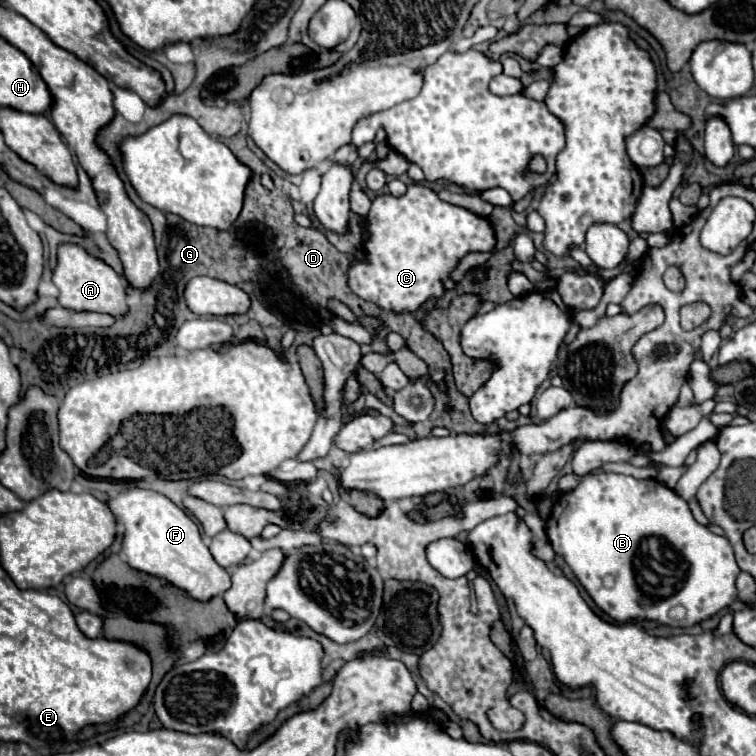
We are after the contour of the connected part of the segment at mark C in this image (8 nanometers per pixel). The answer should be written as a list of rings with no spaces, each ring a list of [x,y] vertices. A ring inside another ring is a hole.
[[[411,184],[403,196],[381,194],[373,200],[367,218],[361,218],[361,226],[367,226],[369,236],[363,240],[361,260],[355,258],[347,272],[347,284],[359,298],[377,304],[383,310],[393,312],[417,312],[427,300],[445,296],[443,282],[449,280],[461,258],[469,252],[489,252],[495,248],[495,230],[487,218],[481,218],[467,208],[443,202],[431,188]]]

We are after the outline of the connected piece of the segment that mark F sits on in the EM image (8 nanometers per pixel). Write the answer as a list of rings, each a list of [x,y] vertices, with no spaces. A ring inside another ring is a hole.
[[[131,488],[117,494],[107,504],[117,522],[125,528],[123,554],[131,568],[171,582],[195,600],[211,600],[211,596],[221,596],[227,588],[231,588],[231,574],[215,564],[197,524],[167,496]]]

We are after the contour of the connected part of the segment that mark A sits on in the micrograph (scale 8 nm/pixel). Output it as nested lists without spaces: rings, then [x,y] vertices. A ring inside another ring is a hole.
[[[75,244],[59,246],[59,262],[53,272],[53,284],[59,288],[59,304],[73,312],[103,312],[111,316],[127,314],[127,288],[125,282],[101,260],[91,258]]]

